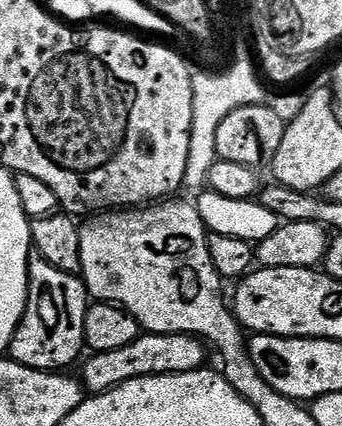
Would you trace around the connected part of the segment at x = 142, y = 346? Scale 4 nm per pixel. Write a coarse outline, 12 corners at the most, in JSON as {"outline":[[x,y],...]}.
{"outline":[[145,332],[126,347],[92,353],[89,394],[130,379],[205,368],[190,333]]}

